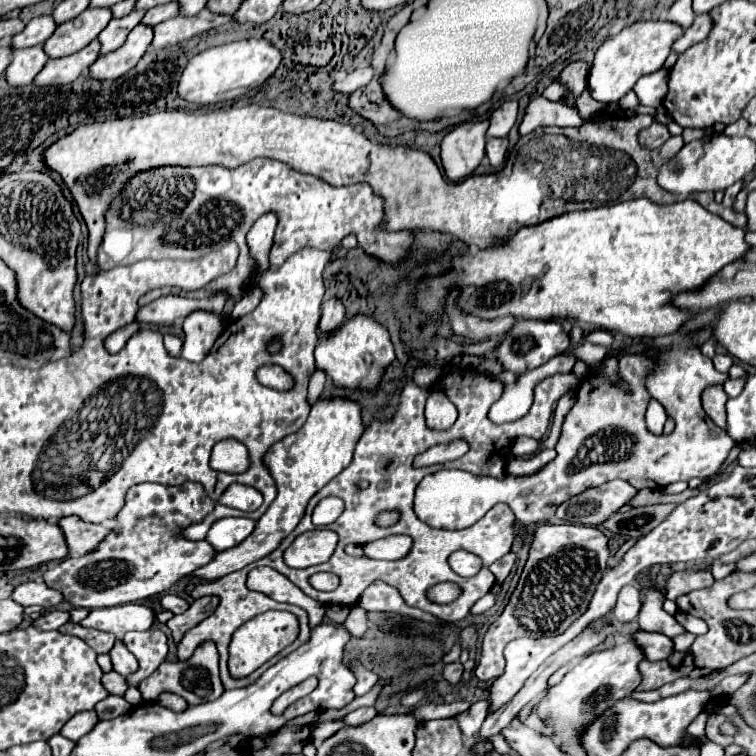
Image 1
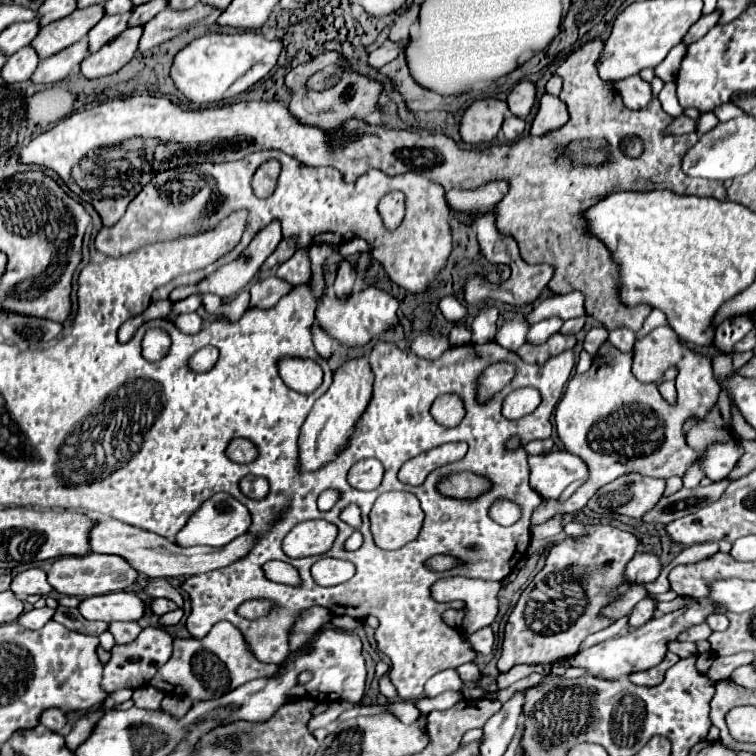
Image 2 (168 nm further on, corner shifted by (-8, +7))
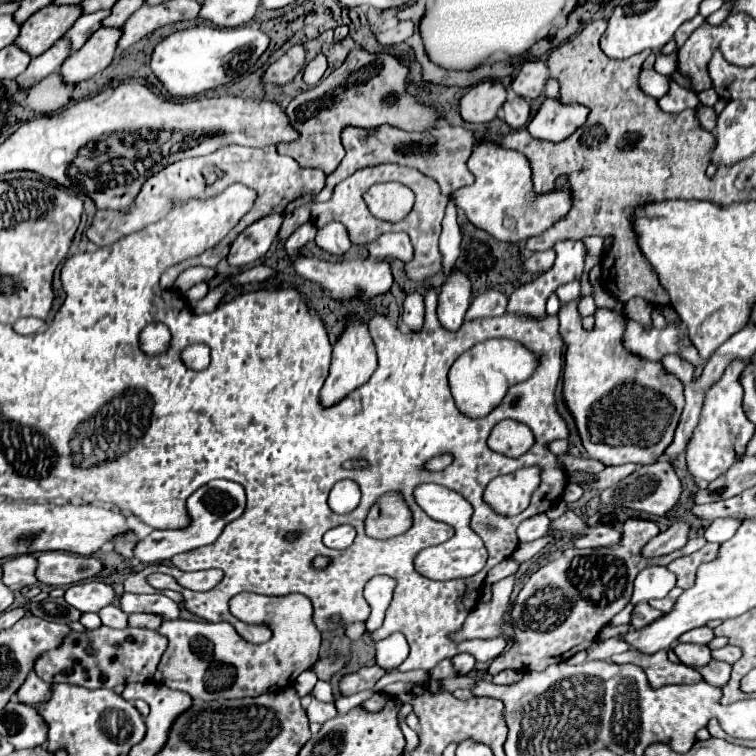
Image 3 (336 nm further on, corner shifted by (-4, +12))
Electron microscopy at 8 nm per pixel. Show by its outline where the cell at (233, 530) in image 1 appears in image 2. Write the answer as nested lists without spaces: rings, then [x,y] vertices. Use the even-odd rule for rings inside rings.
[[[215,493],[207,501],[201,503],[201,507],[189,517],[185,527],[175,535],[175,543],[179,547],[193,547],[193,545],[209,545],[209,547],[223,547],[235,537],[247,533],[251,525],[251,513],[249,509],[237,501],[229,493]]]

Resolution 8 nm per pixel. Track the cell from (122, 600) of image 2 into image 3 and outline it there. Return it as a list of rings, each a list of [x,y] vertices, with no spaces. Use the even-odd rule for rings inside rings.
[[[93,580],[93,582],[69,586],[65,592],[65,600],[81,612],[99,612],[99,608],[105,608],[107,604],[115,604],[117,594],[109,584]]]

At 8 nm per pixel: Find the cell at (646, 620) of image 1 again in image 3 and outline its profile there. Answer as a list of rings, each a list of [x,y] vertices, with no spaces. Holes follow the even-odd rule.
[[[699,626],[693,628],[689,632],[685,632],[683,636],[679,636],[679,642],[697,642],[697,644],[707,644],[713,638],[713,630],[709,626]]]

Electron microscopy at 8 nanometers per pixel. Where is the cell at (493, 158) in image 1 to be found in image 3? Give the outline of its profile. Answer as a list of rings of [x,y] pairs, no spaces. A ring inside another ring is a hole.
[[[519,96],[507,98],[507,102],[503,104],[503,120],[509,124],[509,128],[517,130],[517,128],[525,126],[527,118],[529,118],[529,104],[527,104],[527,100],[523,100]]]

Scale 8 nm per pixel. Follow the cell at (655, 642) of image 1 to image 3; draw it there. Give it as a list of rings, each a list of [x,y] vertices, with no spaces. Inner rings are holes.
[[[675,644],[673,646],[673,652],[679,656],[679,660],[687,666],[703,666],[711,660],[711,650],[707,646],[701,646],[701,644]]]

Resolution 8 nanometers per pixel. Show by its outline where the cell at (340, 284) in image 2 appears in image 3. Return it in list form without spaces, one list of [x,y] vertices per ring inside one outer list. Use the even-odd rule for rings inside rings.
[[[331,222],[325,228],[317,230],[315,242],[317,242],[317,246],[321,246],[323,250],[327,250],[333,256],[343,256],[351,246],[347,230],[339,222]]]

